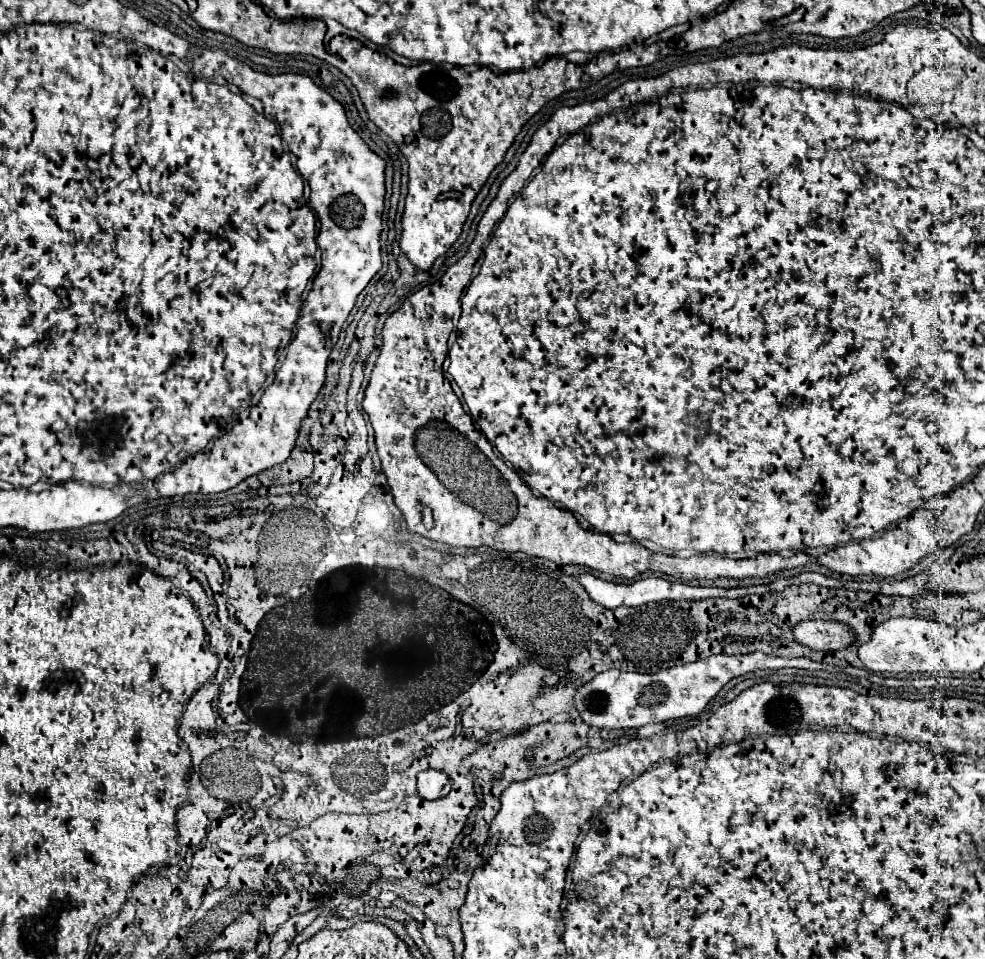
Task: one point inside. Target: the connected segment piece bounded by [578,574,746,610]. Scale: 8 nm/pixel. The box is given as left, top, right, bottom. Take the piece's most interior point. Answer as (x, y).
(610, 595)

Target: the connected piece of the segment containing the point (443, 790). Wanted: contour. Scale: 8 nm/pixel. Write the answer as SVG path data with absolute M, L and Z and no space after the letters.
M426 770L418 774L418 796L422 800L438 800L450 792L450 780L440 770Z

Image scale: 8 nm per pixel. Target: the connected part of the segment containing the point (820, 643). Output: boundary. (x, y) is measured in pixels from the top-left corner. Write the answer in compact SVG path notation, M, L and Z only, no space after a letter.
M824 620L800 622L793 628L793 635L796 642L815 651L832 652L846 648L854 642L854 634L848 626Z

